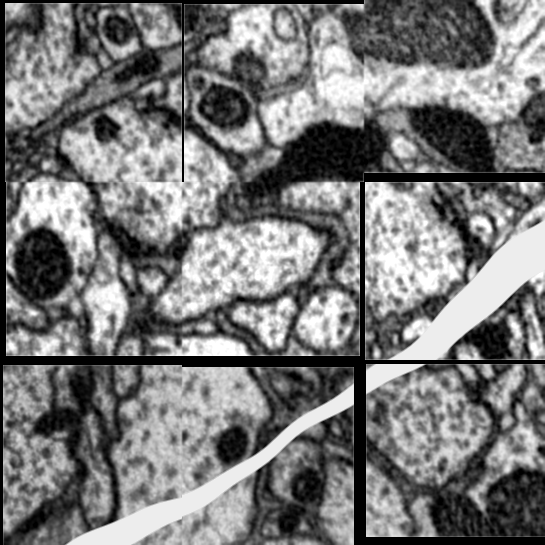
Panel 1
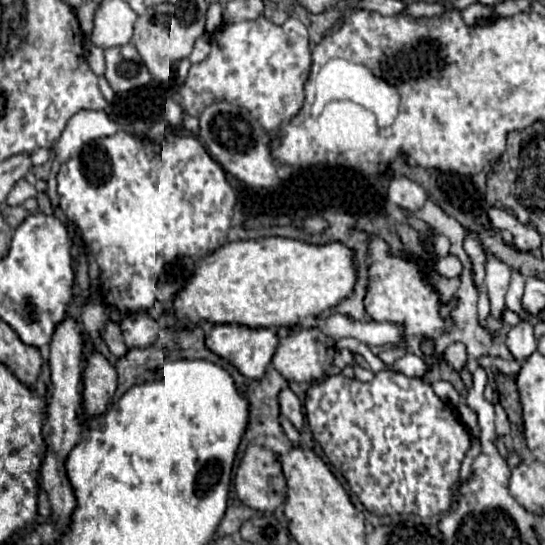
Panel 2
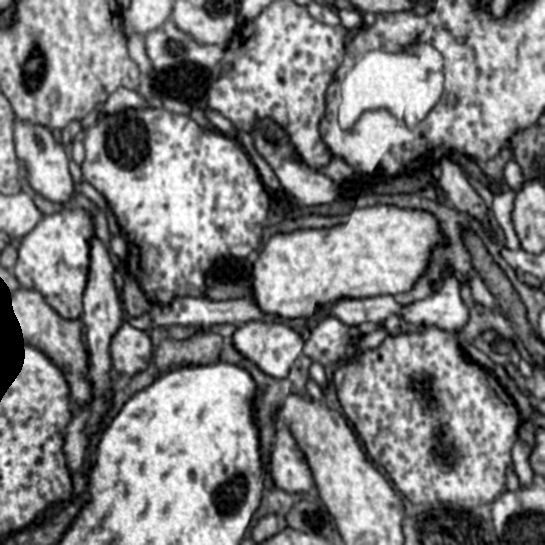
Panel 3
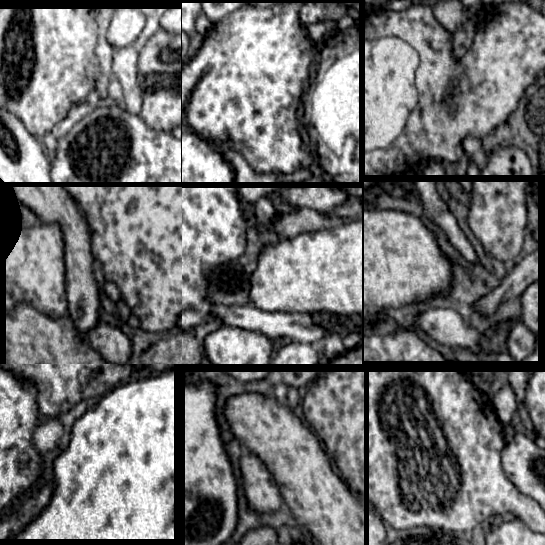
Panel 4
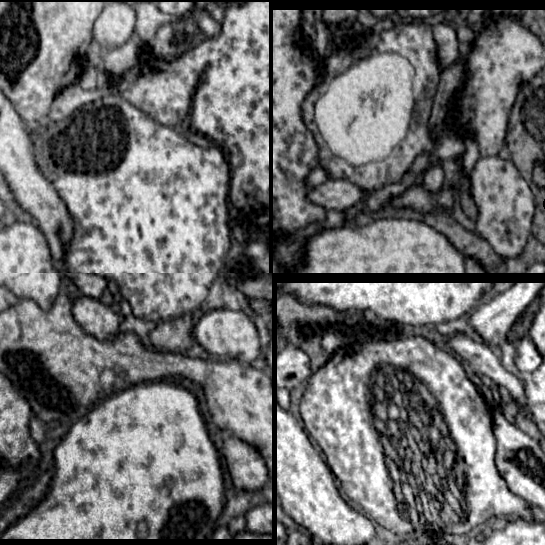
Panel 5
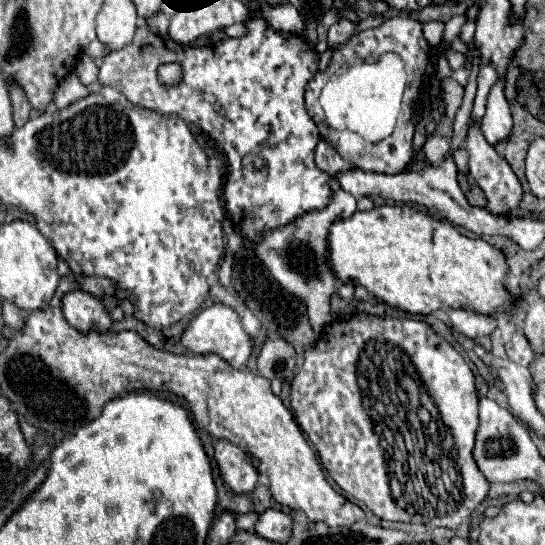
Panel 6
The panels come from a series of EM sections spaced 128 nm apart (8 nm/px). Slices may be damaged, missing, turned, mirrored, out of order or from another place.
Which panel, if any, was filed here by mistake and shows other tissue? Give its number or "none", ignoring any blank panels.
none

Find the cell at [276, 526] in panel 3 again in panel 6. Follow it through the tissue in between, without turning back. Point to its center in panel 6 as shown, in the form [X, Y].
[273, 526]

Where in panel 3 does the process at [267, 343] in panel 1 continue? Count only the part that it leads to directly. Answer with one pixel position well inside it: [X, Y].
[275, 347]

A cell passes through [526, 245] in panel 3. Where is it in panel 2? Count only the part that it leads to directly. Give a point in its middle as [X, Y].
[498, 276]

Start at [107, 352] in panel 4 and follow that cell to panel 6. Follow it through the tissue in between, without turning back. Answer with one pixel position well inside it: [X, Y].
[85, 312]

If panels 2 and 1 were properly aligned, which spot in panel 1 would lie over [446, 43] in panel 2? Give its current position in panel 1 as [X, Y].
[442, 1]

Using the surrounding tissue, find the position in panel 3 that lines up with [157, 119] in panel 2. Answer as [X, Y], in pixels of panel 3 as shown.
[193, 100]

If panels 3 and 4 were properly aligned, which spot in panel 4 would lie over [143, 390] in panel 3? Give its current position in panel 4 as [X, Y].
[119, 386]

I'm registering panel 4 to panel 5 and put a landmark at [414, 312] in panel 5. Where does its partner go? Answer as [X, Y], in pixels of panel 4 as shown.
[403, 299]

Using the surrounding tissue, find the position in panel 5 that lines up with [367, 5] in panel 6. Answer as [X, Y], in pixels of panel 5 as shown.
[367, 15]

